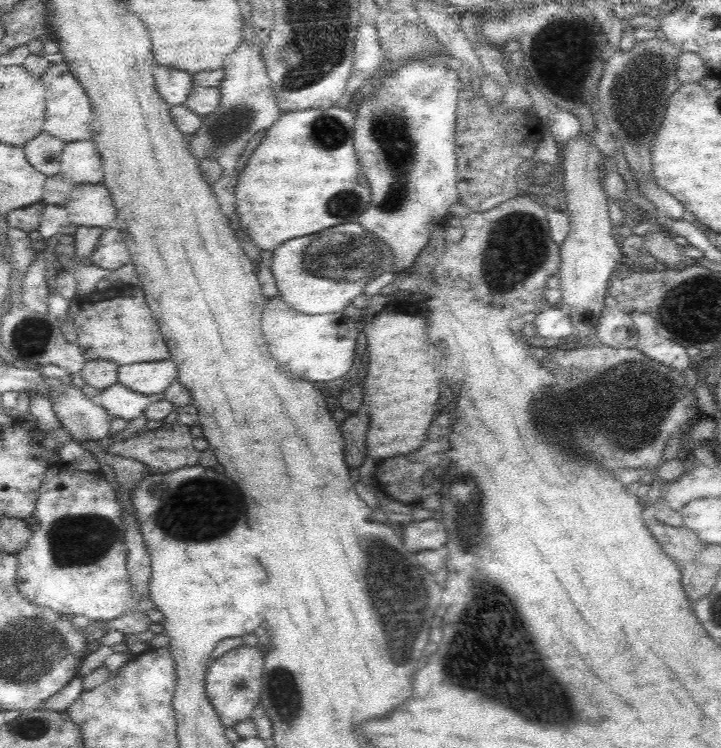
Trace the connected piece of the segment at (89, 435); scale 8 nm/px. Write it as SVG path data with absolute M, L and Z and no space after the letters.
M64 386L62 392L53 394L50 400L54 402L54 411L61 421L61 426L72 434L73 440L97 440L110 435L111 417L106 412L106 409L87 398L83 390L78 388L78 386Z

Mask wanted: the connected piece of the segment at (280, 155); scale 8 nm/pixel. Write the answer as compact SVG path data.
M344 102L325 109L280 113L240 171L235 190L236 211L250 240L260 250L273 251L291 238L316 234L344 222L358 222L358 216L370 206L371 194L370 183L360 170L352 146L354 125L355 117L344 107Z

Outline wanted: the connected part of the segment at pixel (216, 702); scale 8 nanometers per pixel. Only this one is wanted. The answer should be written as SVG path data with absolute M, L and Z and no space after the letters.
M240 646L215 658L207 668L205 691L225 727L234 727L238 722L251 718L254 707L260 702L264 657L265 646Z

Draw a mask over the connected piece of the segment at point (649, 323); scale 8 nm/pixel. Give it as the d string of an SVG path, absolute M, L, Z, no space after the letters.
M634 311L630 315L639 335L636 350L664 367L684 373L690 362L686 348L660 337L651 314Z

